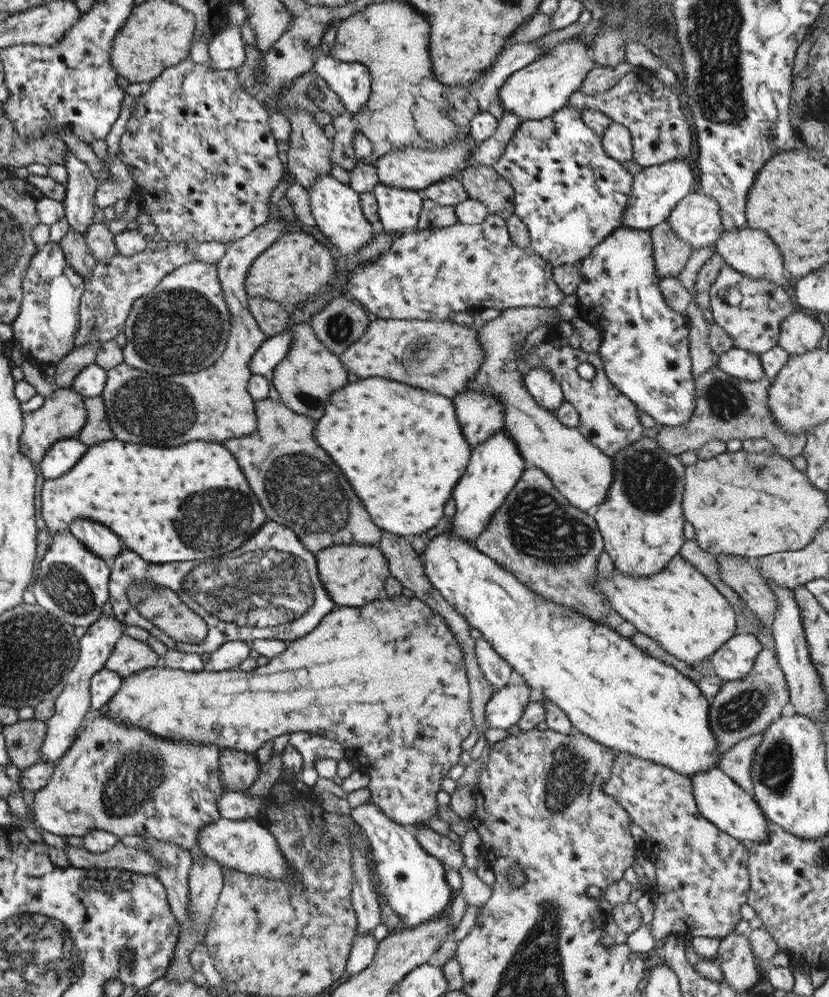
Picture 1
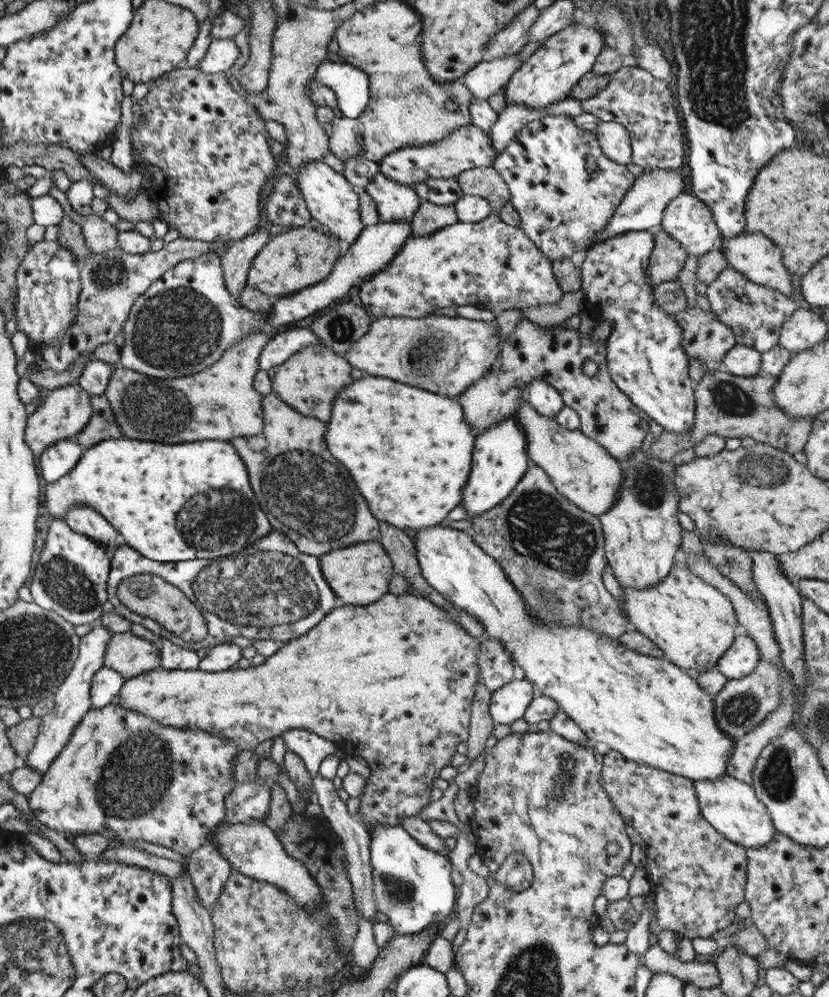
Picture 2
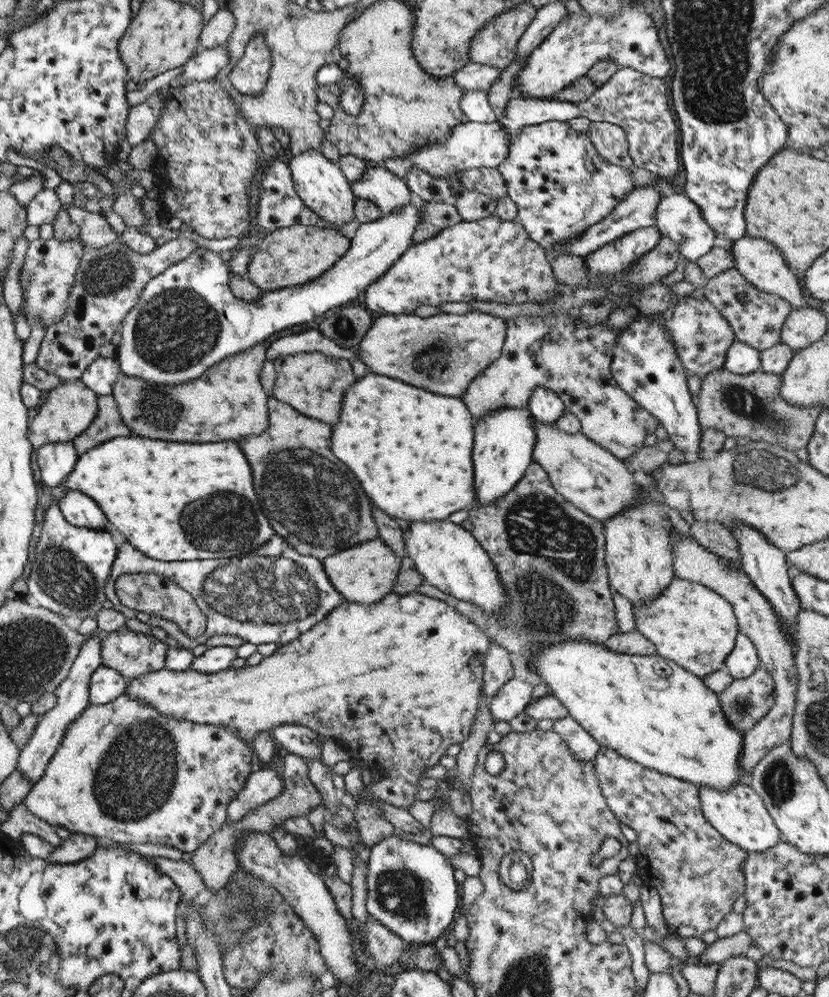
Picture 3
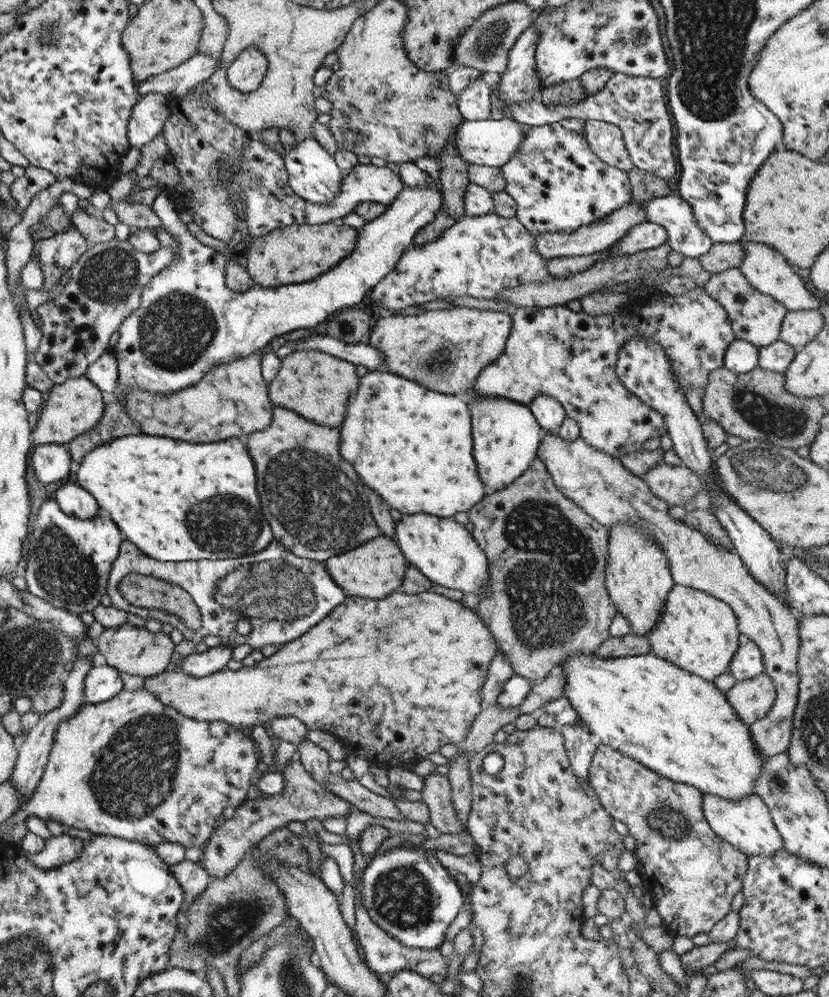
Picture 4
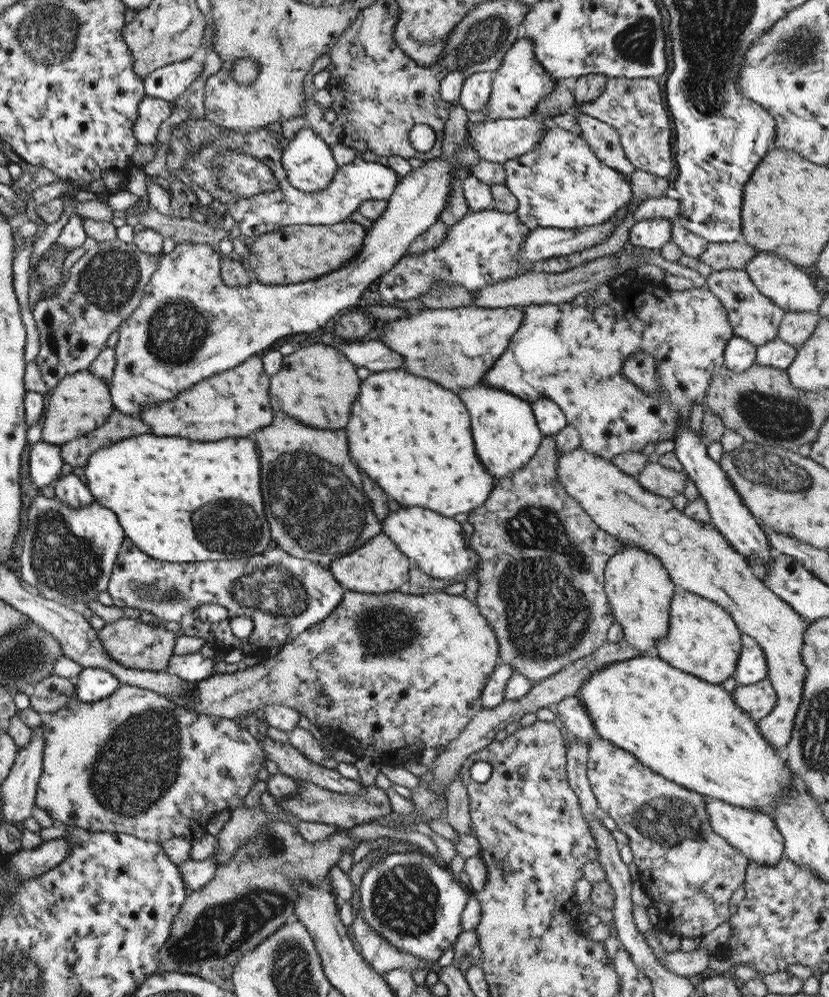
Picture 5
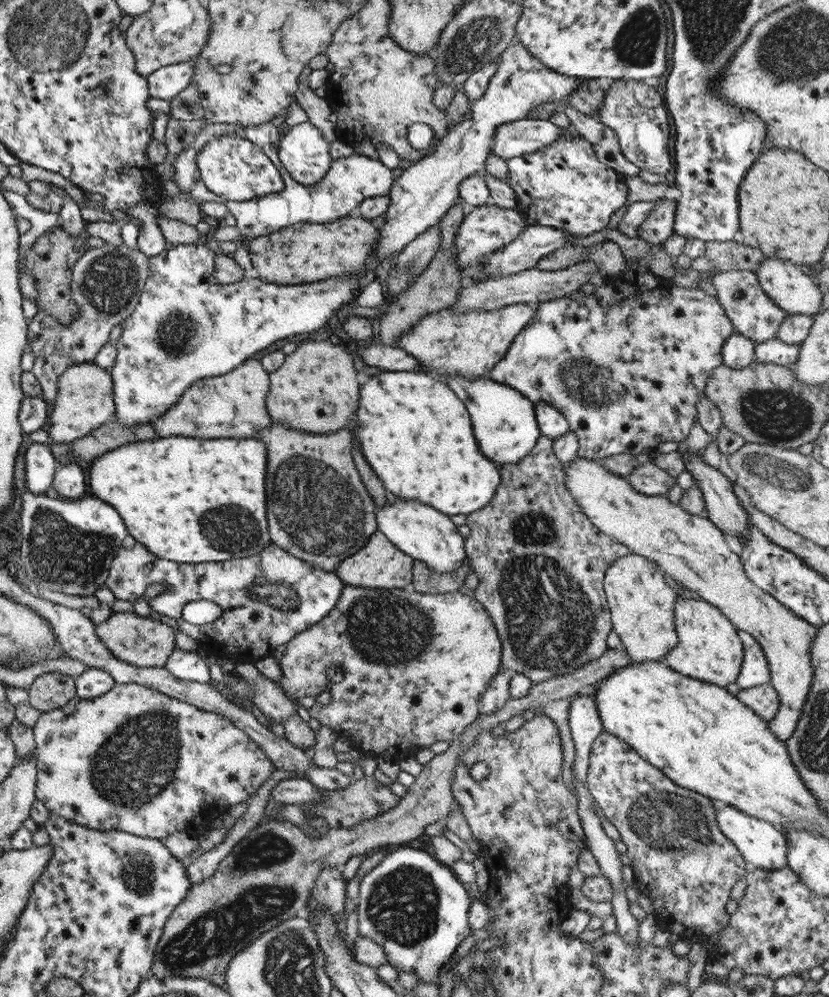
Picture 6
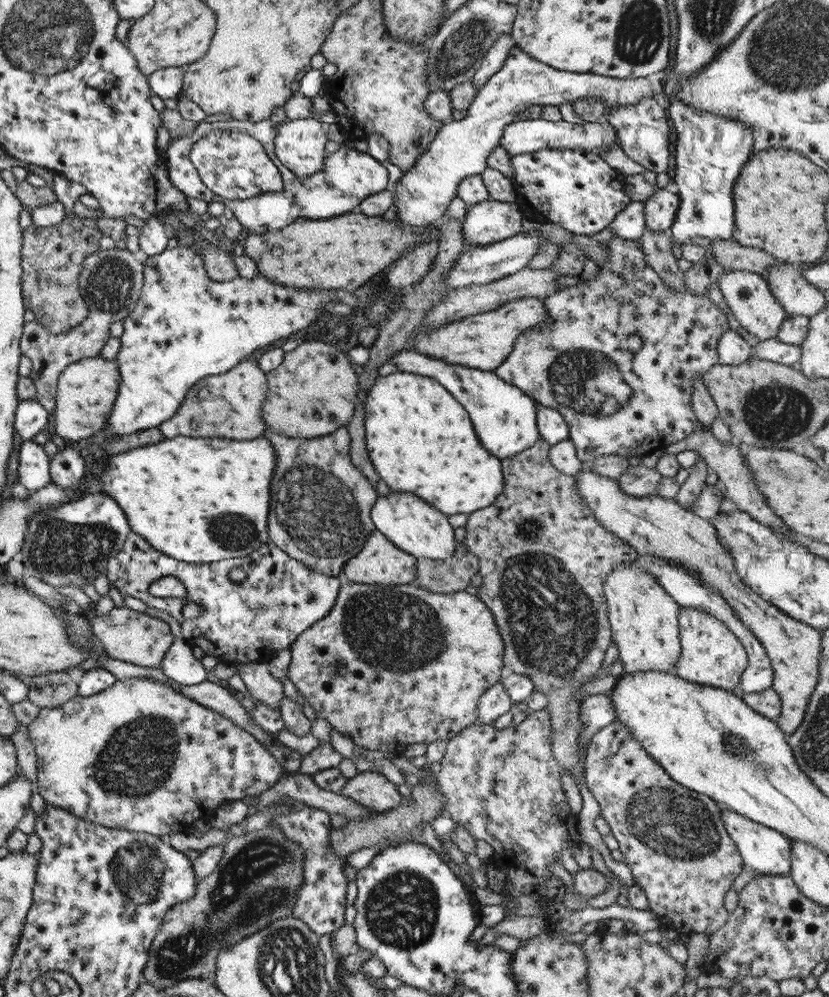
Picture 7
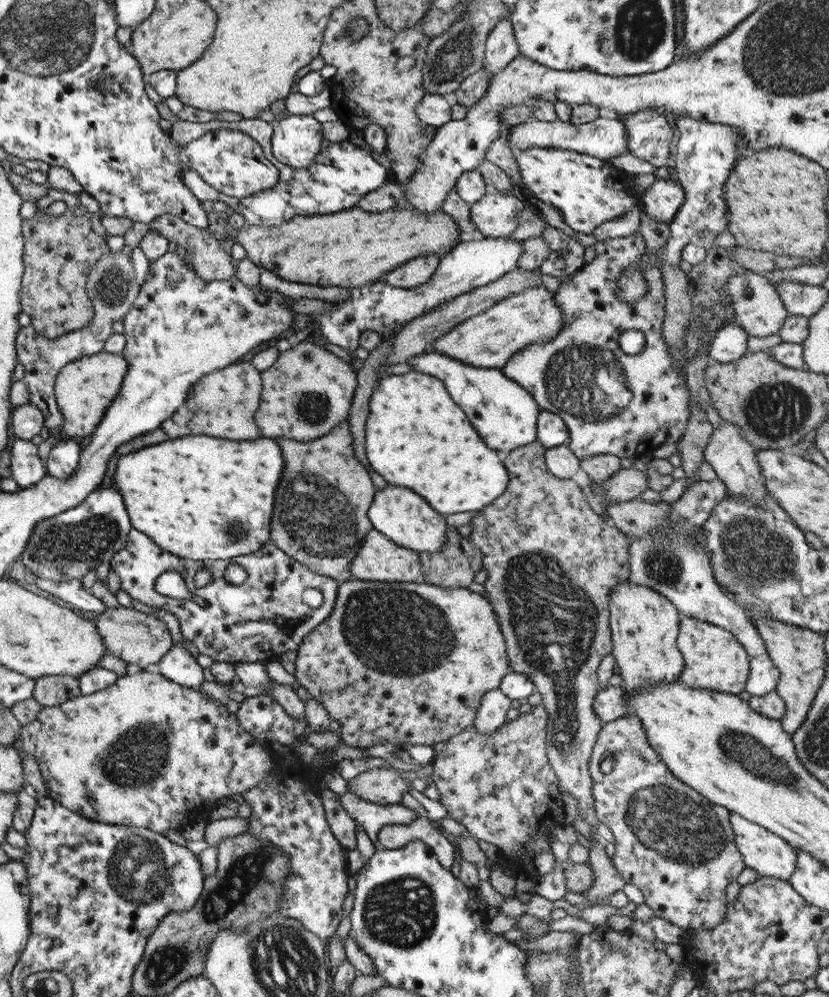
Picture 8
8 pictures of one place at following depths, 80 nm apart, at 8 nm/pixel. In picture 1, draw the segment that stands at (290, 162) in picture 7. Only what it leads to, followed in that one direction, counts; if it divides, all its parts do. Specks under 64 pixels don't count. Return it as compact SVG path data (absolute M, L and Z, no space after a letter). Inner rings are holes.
M329 172L316 176L313 185L309 185L309 189L305 189L305 192L314 224L321 234L328 237L331 244L341 252L341 256L355 257L357 251L362 246L366 246L376 233L363 216L357 193L348 185L339 183L339 180L335 180Z

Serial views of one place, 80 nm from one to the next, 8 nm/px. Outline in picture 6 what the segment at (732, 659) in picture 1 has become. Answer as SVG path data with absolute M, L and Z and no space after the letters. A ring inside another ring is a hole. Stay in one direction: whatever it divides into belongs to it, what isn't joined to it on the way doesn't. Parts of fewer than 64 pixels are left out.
M737 628L735 630L743 646L743 664L734 684L741 689L767 684L770 681L769 668L759 644L747 632L739 631Z

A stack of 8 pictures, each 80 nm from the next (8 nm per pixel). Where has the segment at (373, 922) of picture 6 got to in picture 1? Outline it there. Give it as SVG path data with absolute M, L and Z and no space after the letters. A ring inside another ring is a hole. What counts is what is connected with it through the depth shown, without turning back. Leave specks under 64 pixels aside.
M371 801L353 807L349 815L368 840L379 885L388 905L402 920L402 928L430 921L449 909L455 892L445 882L445 867L420 847L408 828L388 819Z

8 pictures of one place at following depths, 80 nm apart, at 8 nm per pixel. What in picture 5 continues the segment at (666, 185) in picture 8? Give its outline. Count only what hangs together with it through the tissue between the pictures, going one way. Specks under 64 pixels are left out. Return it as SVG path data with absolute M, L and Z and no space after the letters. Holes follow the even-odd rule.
M664 218L634 222L628 230L628 241L641 248L659 249L669 240L670 222Z

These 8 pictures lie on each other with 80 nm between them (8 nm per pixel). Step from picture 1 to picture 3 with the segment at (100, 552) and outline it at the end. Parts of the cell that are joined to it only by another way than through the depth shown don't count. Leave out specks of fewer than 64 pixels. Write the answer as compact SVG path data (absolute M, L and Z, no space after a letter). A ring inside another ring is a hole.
M66 490L58 501L58 509L64 519L73 526L79 528L109 528L109 522L99 512L97 504L93 504L88 496L75 490Z

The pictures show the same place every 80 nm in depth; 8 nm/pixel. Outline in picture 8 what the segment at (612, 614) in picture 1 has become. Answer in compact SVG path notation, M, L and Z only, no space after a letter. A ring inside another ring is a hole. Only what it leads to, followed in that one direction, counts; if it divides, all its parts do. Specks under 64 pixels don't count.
M536 440L529 444L524 444L515 450L510 450L501 456L501 464L505 467L508 474L508 481L505 490L493 500L493 504L485 506L483 510L476 511L471 522L471 531L467 536L468 541L482 554L482 569L486 572L486 579L483 582L484 597L491 605L497 623L503 636L504 646L507 655L508 669L512 672L524 675L534 685L534 689L539 692L542 698L542 705L547 713L548 723L545 727L545 750L546 757L555 773L557 780L560 782L559 790L561 794L568 792L575 798L578 803L578 817L585 818L589 826L597 826L597 817L595 818L593 797L591 794L591 779L588 773L588 760L593 749L593 744L597 740L597 733L601 728L602 722L594 715L592 711L592 700L594 694L598 691L597 685L597 668L599 661L606 654L612 652L612 643L610 638L610 629L608 625L608 608L610 590L615 585L627 580L629 574L628 565L628 541L620 530L614 526L608 526L599 515L593 513L591 507L587 505L586 497L579 486L571 479L562 479L549 472L544 461L545 447L542 447Z

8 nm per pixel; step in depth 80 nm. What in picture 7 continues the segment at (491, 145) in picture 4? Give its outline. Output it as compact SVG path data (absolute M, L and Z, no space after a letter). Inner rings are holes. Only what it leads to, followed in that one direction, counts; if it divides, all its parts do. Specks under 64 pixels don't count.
M527 119L514 121L503 128L503 134L499 140L499 147L505 149L511 157L523 153L536 152L542 149L567 149L581 150L581 152L593 152L601 154L609 150L613 144L617 144L617 135L609 123L603 122L586 123L581 125L572 124L563 120L548 122L539 119Z

